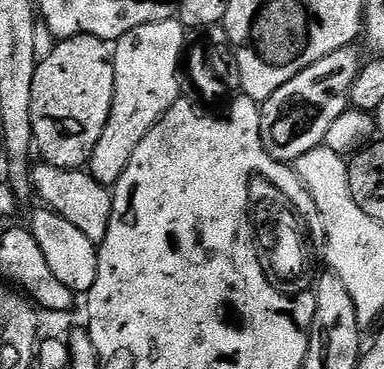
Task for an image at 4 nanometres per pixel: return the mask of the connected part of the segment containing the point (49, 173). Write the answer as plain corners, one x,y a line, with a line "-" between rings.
37,162
31,168
31,183
34,193
39,197
46,209
58,212
71,226
75,226
82,234
87,234
91,242
101,245
103,238
107,238
107,226
111,222
113,209
113,193
106,185
95,182
88,171
75,168
60,168
44,162

